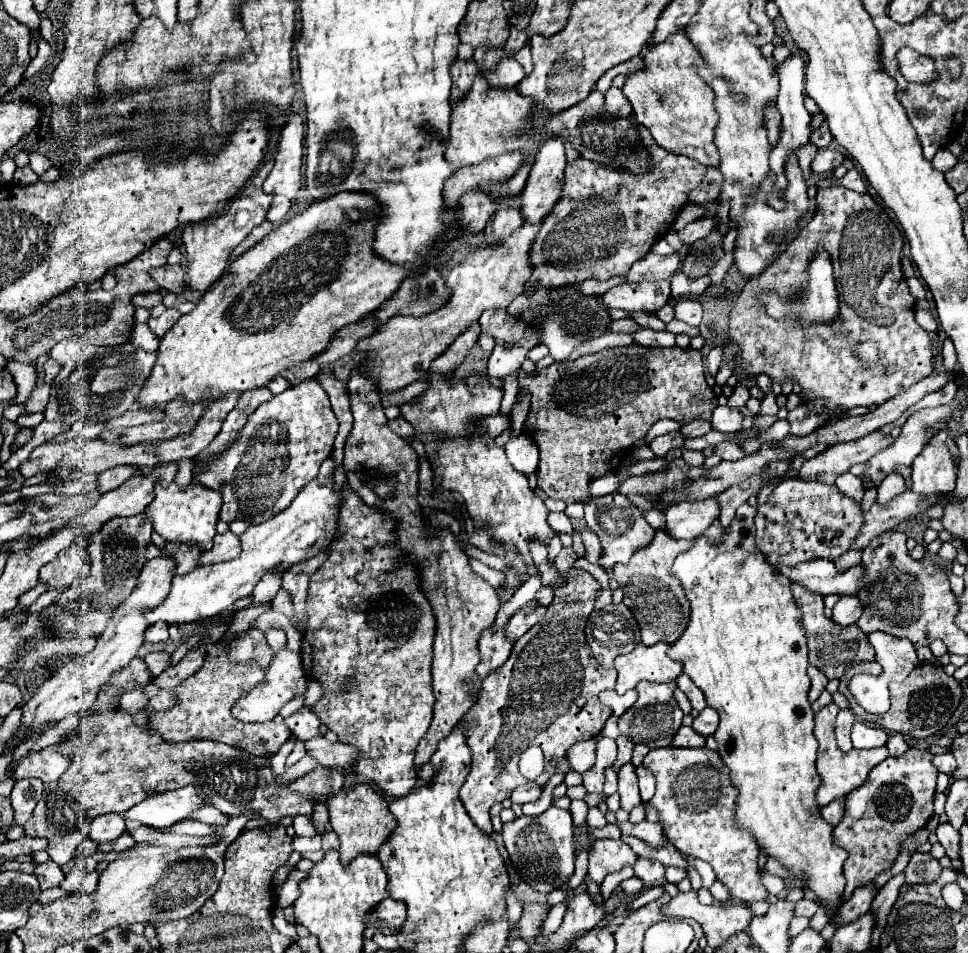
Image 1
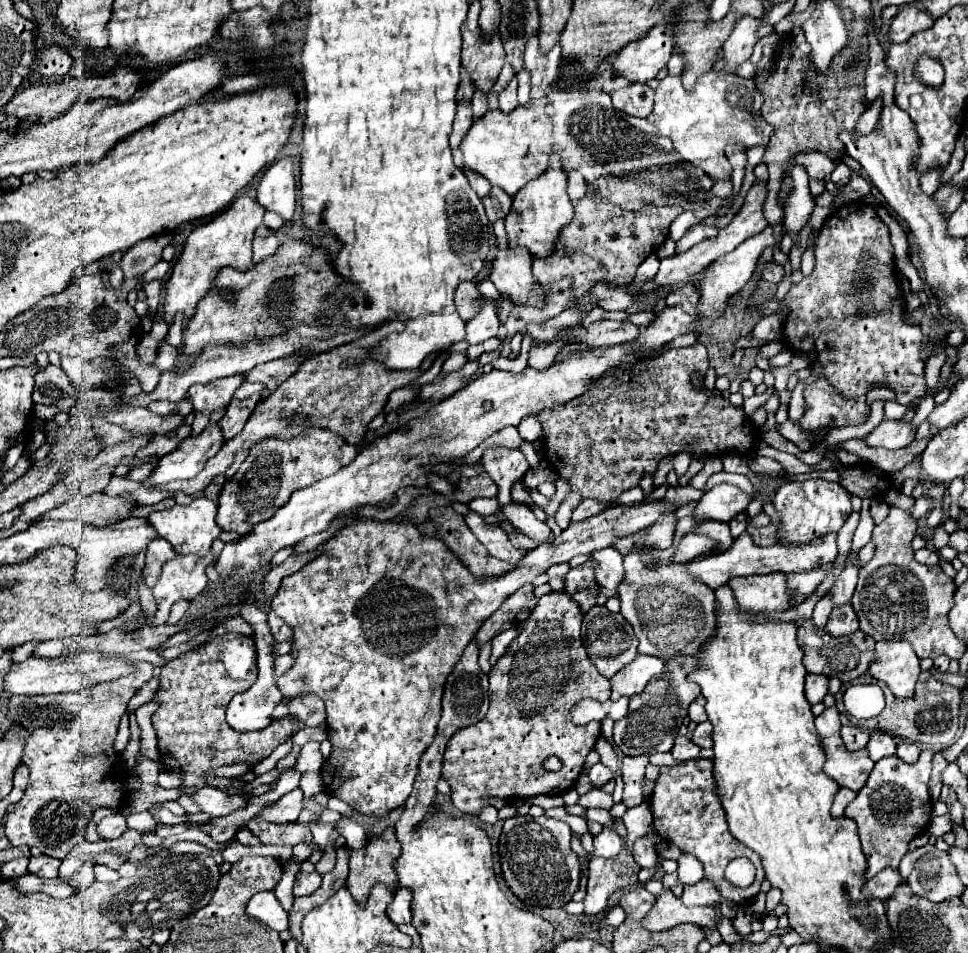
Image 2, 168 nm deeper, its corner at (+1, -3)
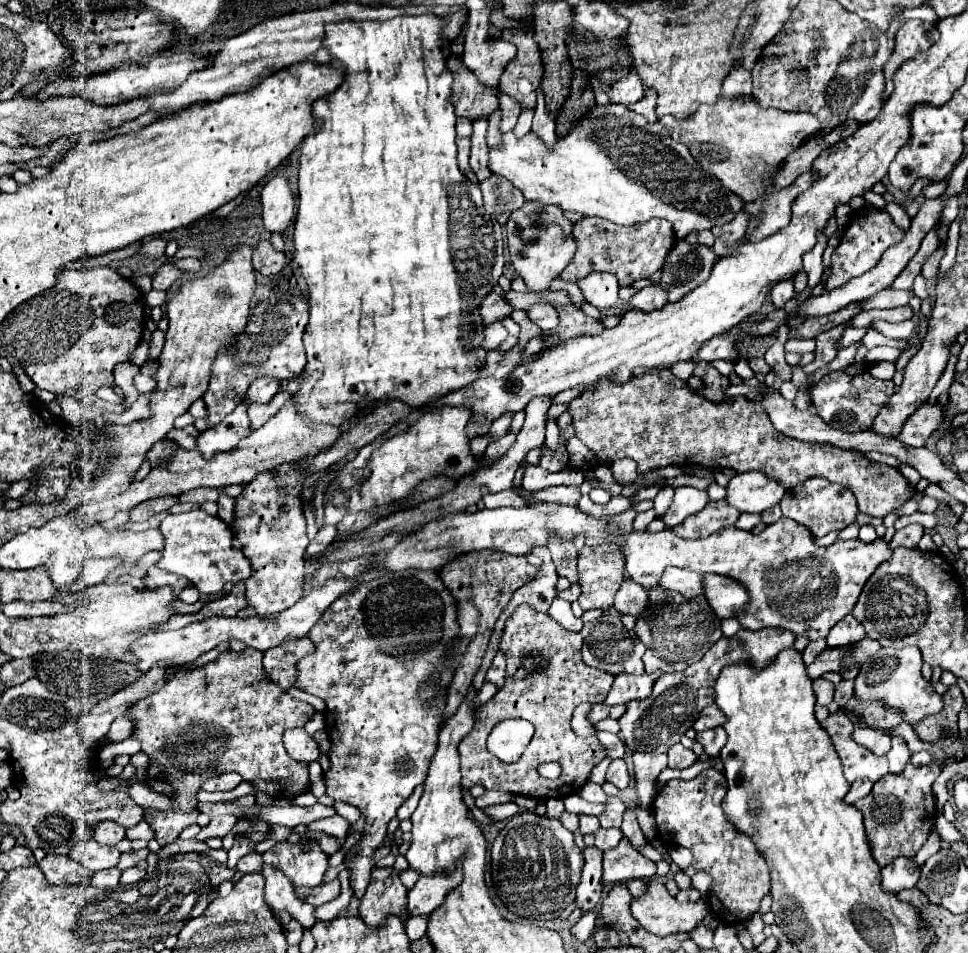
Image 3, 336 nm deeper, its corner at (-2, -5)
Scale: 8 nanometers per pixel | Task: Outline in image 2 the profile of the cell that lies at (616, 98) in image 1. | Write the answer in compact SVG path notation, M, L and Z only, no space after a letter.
M641 83L613 91L611 99L615 109L633 117L645 117L653 109L653 89Z

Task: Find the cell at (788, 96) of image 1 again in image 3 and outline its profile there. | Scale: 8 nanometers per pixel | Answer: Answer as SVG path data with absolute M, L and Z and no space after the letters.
M820 235L820 237L818 237L818 243L814 245L814 249L804 255L804 271L806 271L806 275L808 275L808 289L810 289L810 291L820 283L820 277L822 277L822 273L824 273L822 253L824 253L824 249L826 249L826 241L828 241L828 239L826 239L824 235Z

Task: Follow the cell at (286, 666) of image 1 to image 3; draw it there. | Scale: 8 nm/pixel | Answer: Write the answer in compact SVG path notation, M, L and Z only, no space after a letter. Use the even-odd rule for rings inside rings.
M260 473L236 499L236 523L232 525L232 531L242 543L244 555L256 569L252 577L246 579L246 599L260 617L276 615L292 607L302 597L306 581L304 551L308 547L308 535L306 519L298 501L300 491L302 473ZM280 487L284 487L284 493Z

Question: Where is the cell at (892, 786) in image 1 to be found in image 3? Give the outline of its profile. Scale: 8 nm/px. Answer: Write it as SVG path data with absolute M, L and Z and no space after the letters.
M910 763L904 773L886 775L884 779L880 779L874 785L874 789L868 797L864 797L860 803L854 803L854 807L860 809L864 815L864 827L866 827L868 841L872 845L872 855L880 867L886 867L890 861L894 861L894 857L900 857L900 855L914 857L916 851L926 843L926 837L930 835L930 831L934 827L934 821L930 817L936 817L936 799L932 793L932 783L940 775L940 771L942 771L942 767L938 763L930 763L924 767L916 767Z

